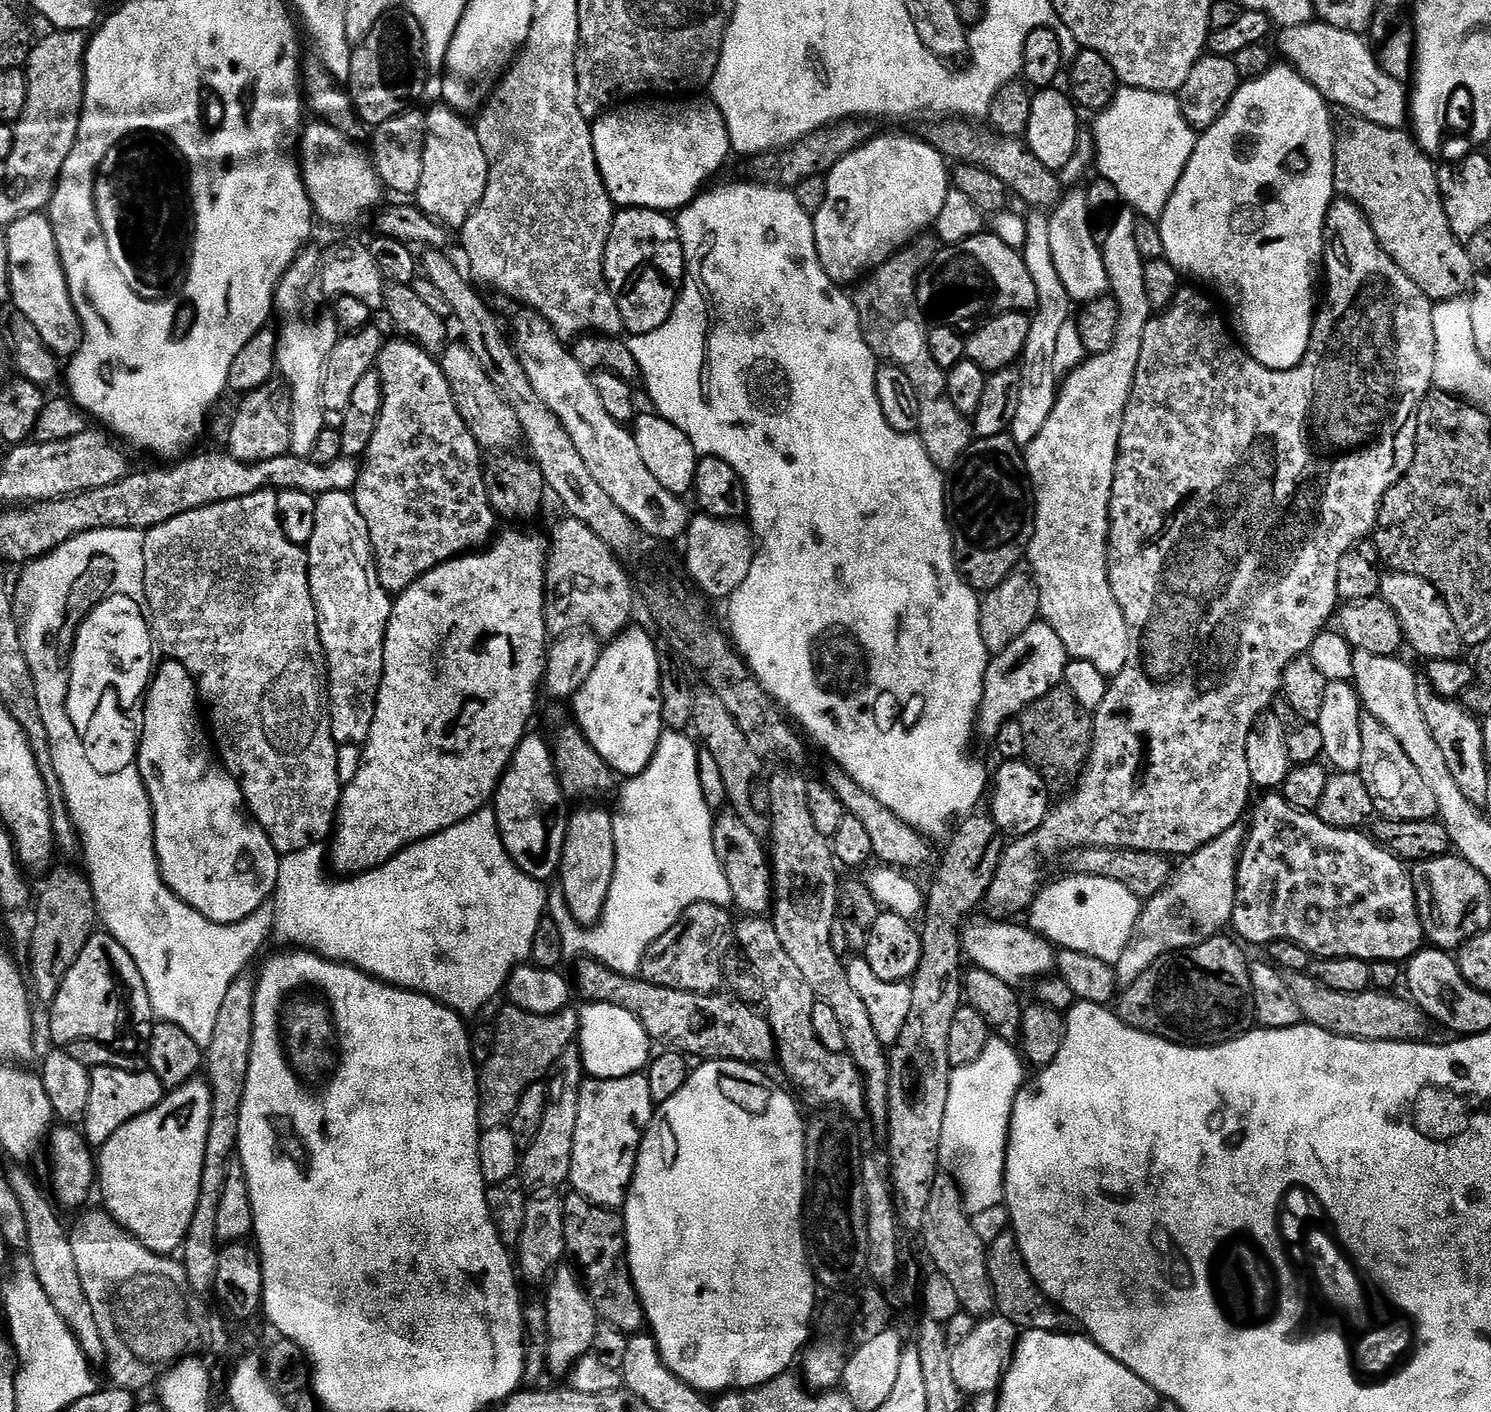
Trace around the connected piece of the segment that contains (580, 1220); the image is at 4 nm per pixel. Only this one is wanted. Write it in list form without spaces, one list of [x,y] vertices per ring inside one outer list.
[[[571,1195],[563,1197],[566,1226],[564,1250],[570,1260],[572,1256],[571,1263],[582,1277],[588,1301],[592,1303],[597,1317],[605,1325],[625,1334],[643,1333],[646,1328],[646,1317],[640,1296],[636,1293],[632,1272],[628,1268],[628,1235],[624,1232],[623,1215],[611,1208],[600,1208],[582,1195]]]

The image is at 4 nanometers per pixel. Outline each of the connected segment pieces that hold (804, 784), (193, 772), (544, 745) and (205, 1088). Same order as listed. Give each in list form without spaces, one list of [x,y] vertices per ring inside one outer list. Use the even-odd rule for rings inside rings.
[[[782,771],[786,772],[776,772],[773,776],[771,773],[768,780],[768,797],[772,803],[770,863],[774,893],[770,919],[772,925],[778,930],[778,939],[782,942],[786,954],[790,954],[794,966],[798,966],[798,970],[802,973],[802,978],[806,978],[806,983],[810,985],[810,990],[816,996],[817,1001],[830,1006],[830,1010],[834,1010],[835,1016],[838,1017],[838,1023],[842,1025],[842,1035],[846,1037],[846,1053],[852,1057],[852,1061],[858,1066],[858,1070],[864,1078],[867,1119],[870,1118],[874,1123],[884,1126],[888,1123],[888,1095],[890,1094],[890,1060],[886,1055],[886,1045],[880,1041],[878,1033],[874,1031],[870,1013],[866,1011],[862,998],[858,998],[854,986],[850,986],[845,961],[838,954],[834,954],[834,949],[830,946],[830,926],[834,926],[834,922],[838,918],[842,887],[842,877],[840,878],[836,873],[838,865],[836,856],[832,853],[832,841],[829,837],[818,834],[818,830],[814,827],[808,797],[809,781],[803,780],[799,776],[799,771]]]
[[[165,659],[163,663],[155,669],[148,689],[144,727],[140,733],[140,753],[136,759],[152,803],[160,873],[175,896],[182,898],[182,902],[198,910],[208,920],[219,924],[242,922],[254,914],[258,906],[269,903],[278,882],[281,855],[264,829],[252,819],[244,803],[240,783],[231,776],[214,751],[213,741],[202,719],[202,704],[194,678],[177,660]]]
[[[525,735],[508,763],[508,769],[496,787],[494,811],[502,842],[512,861],[530,878],[544,882],[551,872],[553,875],[557,871],[570,812],[564,809],[566,797],[556,777],[549,741],[532,735]]]
[[[197,1078],[188,1080],[181,1088],[171,1089],[165,1095],[164,1101],[158,1106],[154,1106],[154,1110],[150,1110],[146,1114],[142,1114],[138,1118],[134,1118],[134,1122],[126,1122],[126,1126],[122,1126],[122,1130],[118,1130],[118,1134],[114,1134],[114,1138],[110,1138],[110,1142],[99,1145],[98,1148],[98,1192],[104,1195],[103,1207],[113,1216],[117,1222],[125,1228],[128,1233],[138,1242],[142,1242],[142,1246],[146,1246],[152,1252],[157,1252],[159,1256],[172,1256],[179,1253],[184,1246],[184,1239],[190,1230],[190,1222],[194,1218],[194,1210],[198,1206],[198,1198],[200,1187],[202,1186],[204,1159],[206,1158],[207,1134],[210,1133],[211,1122],[211,1106],[212,1106],[212,1087],[207,1079]]]

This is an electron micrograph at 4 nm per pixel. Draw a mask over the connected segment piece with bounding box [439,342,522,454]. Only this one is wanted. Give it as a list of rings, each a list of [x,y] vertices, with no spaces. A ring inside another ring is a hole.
[[[452,342],[449,343],[443,356],[439,357],[439,361],[440,369],[446,374],[446,382],[450,382],[450,390],[456,399],[458,414],[462,414],[462,422],[466,422],[470,434],[474,434],[481,449],[492,454],[515,449],[517,447],[515,444],[519,445],[522,440],[518,418],[514,410],[506,406],[502,394],[498,394],[494,382],[486,378],[486,370],[482,370],[478,358],[470,354],[470,350],[463,342]]]

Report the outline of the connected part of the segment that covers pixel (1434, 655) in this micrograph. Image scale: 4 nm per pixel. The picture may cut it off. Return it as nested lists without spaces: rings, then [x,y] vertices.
[[[1388,572],[1380,580],[1379,597],[1398,614],[1403,628],[1405,643],[1420,656],[1422,660],[1456,660],[1464,650],[1458,626],[1450,615],[1445,600],[1428,579],[1405,572]]]

